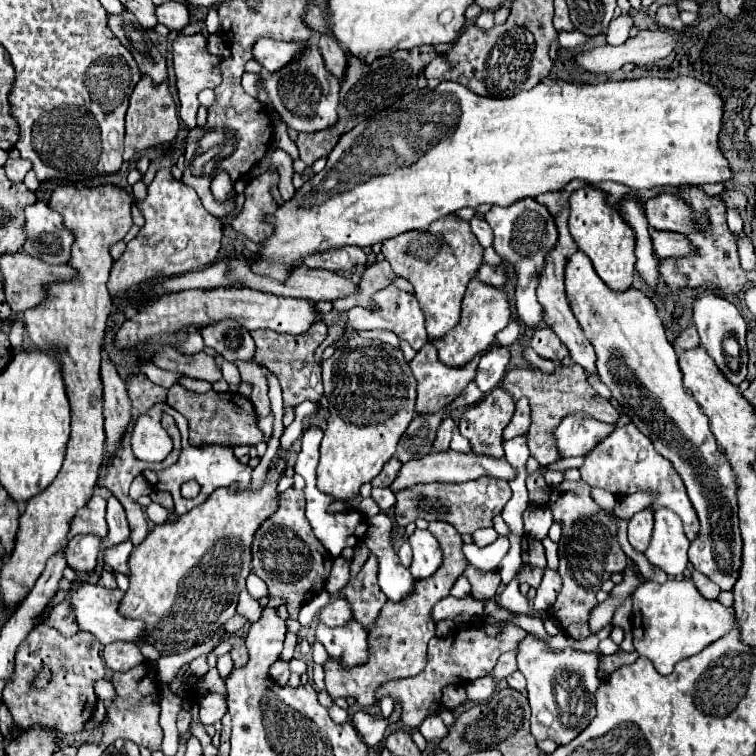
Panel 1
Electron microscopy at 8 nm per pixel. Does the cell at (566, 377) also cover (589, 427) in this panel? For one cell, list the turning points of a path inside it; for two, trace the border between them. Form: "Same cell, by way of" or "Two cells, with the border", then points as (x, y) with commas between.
Two cells, with the border (559, 460), (557, 458), (556, 446), (553, 444), (552, 431), (565, 416), (585, 413), (600, 421), (614, 424)

